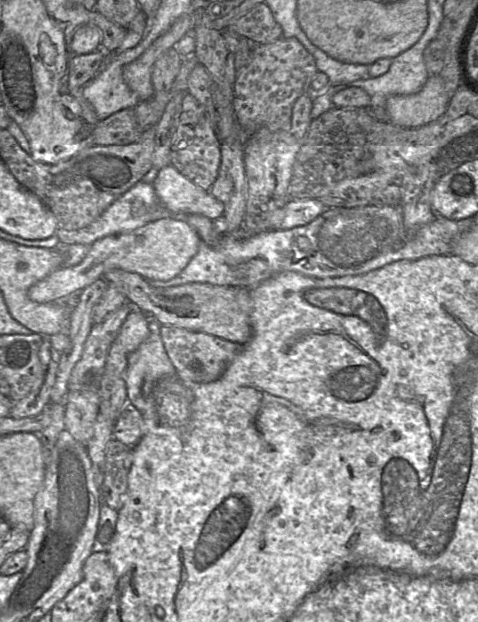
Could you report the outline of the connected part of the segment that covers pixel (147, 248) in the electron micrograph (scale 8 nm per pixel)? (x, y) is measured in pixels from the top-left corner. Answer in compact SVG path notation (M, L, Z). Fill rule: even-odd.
M161 219L127 233L107 236L94 242L78 265L60 267L33 284L28 297L38 303L67 300L114 269L137 273L147 280L168 281L180 274L195 256L200 240L189 224L177 219Z

